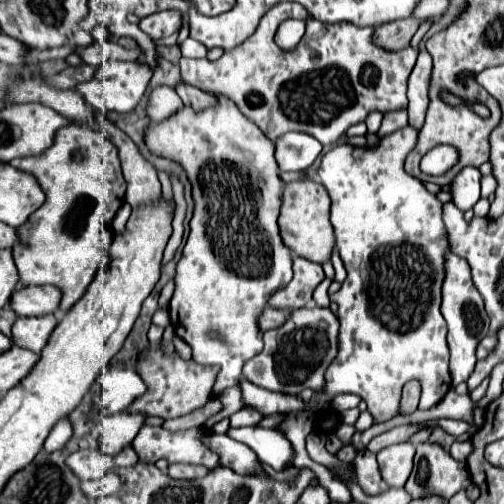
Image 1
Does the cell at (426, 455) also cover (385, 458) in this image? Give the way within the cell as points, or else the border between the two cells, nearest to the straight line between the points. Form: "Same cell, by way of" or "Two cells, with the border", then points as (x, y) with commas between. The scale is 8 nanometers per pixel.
Two cells, with the border (404, 487), (407, 484), (407, 481), (409, 480), (409, 477), (412, 473), (412, 468), (414, 467), (414, 456), (416, 453), (416, 446)

